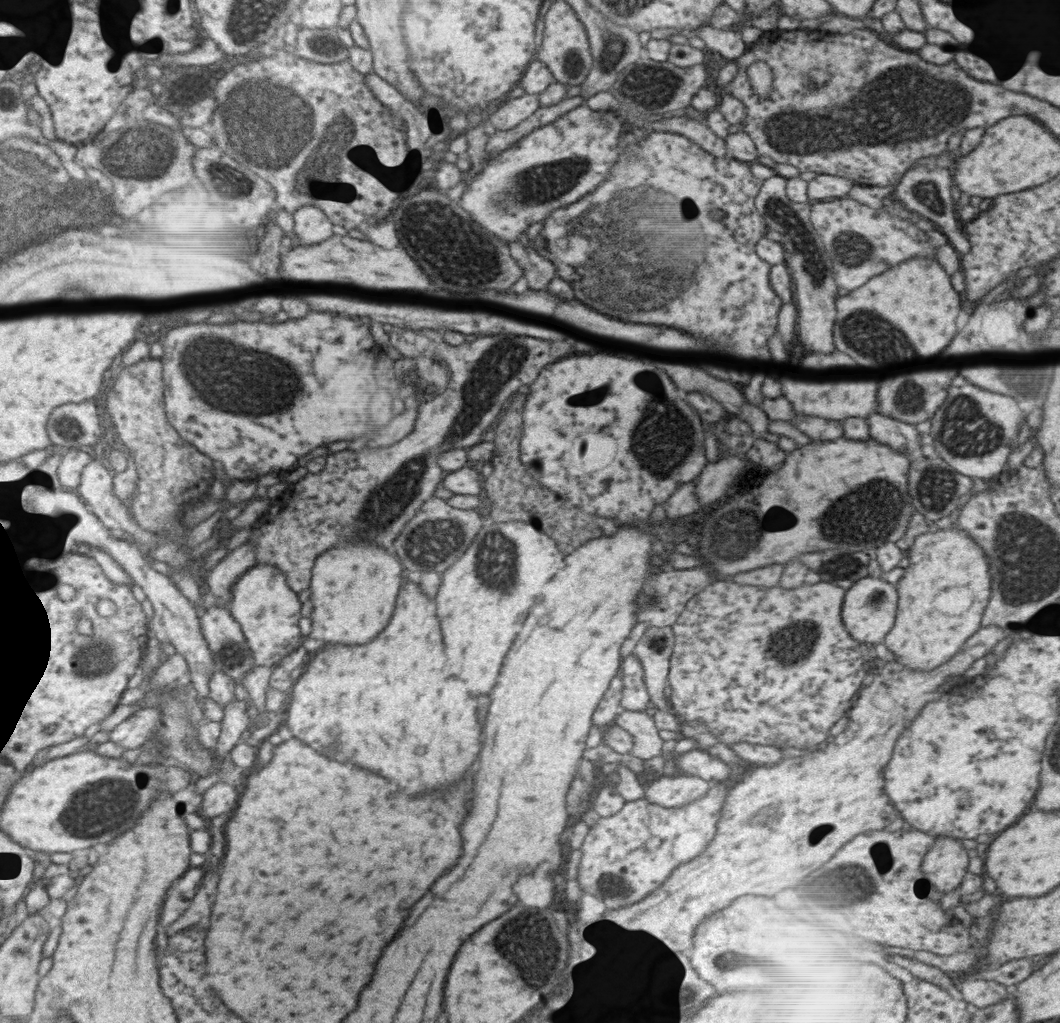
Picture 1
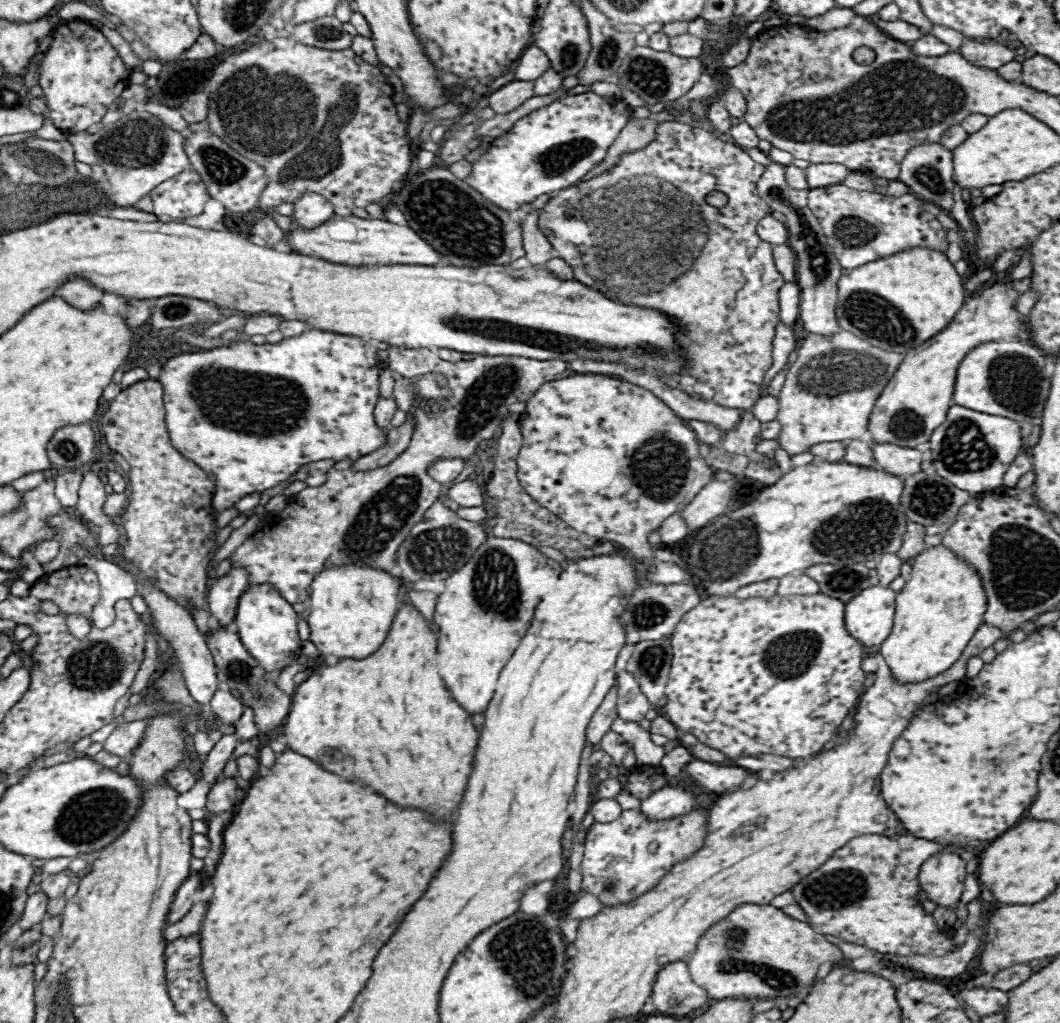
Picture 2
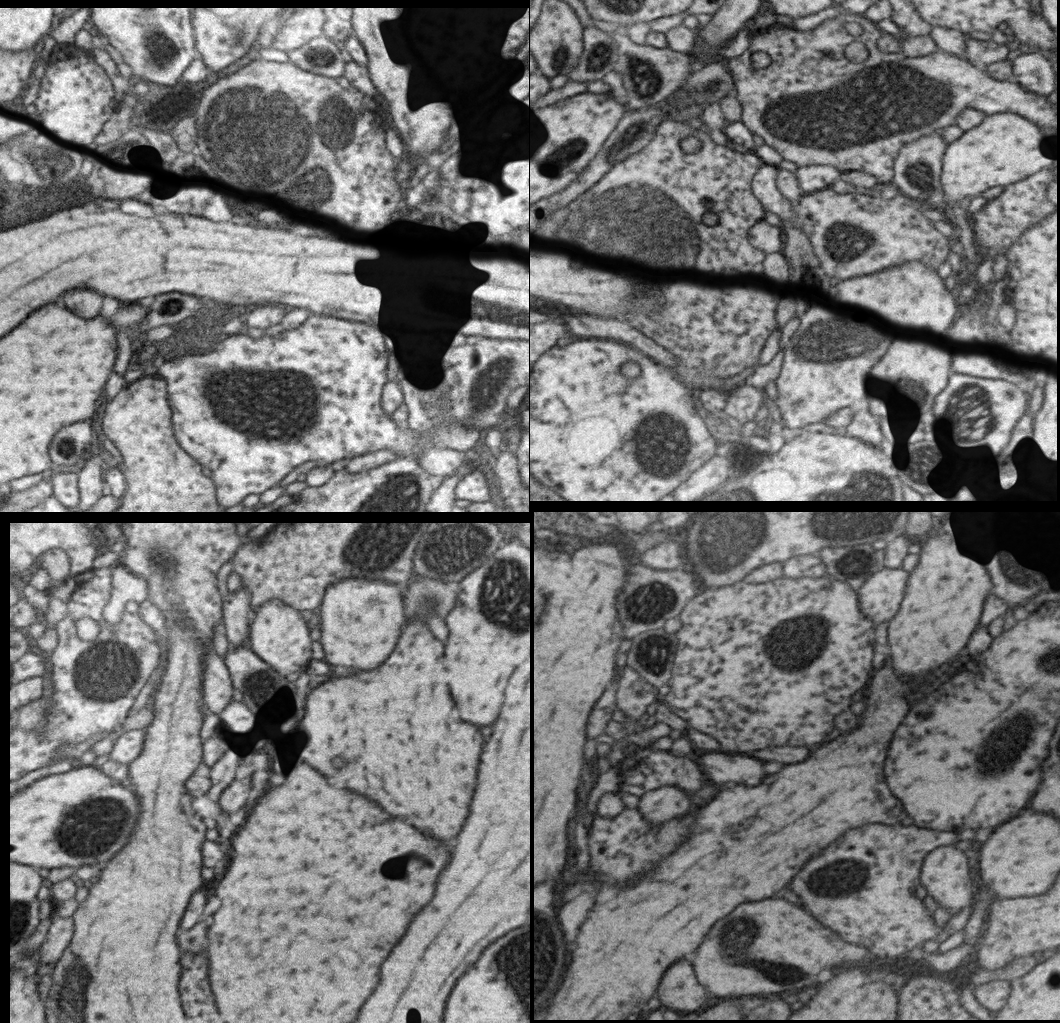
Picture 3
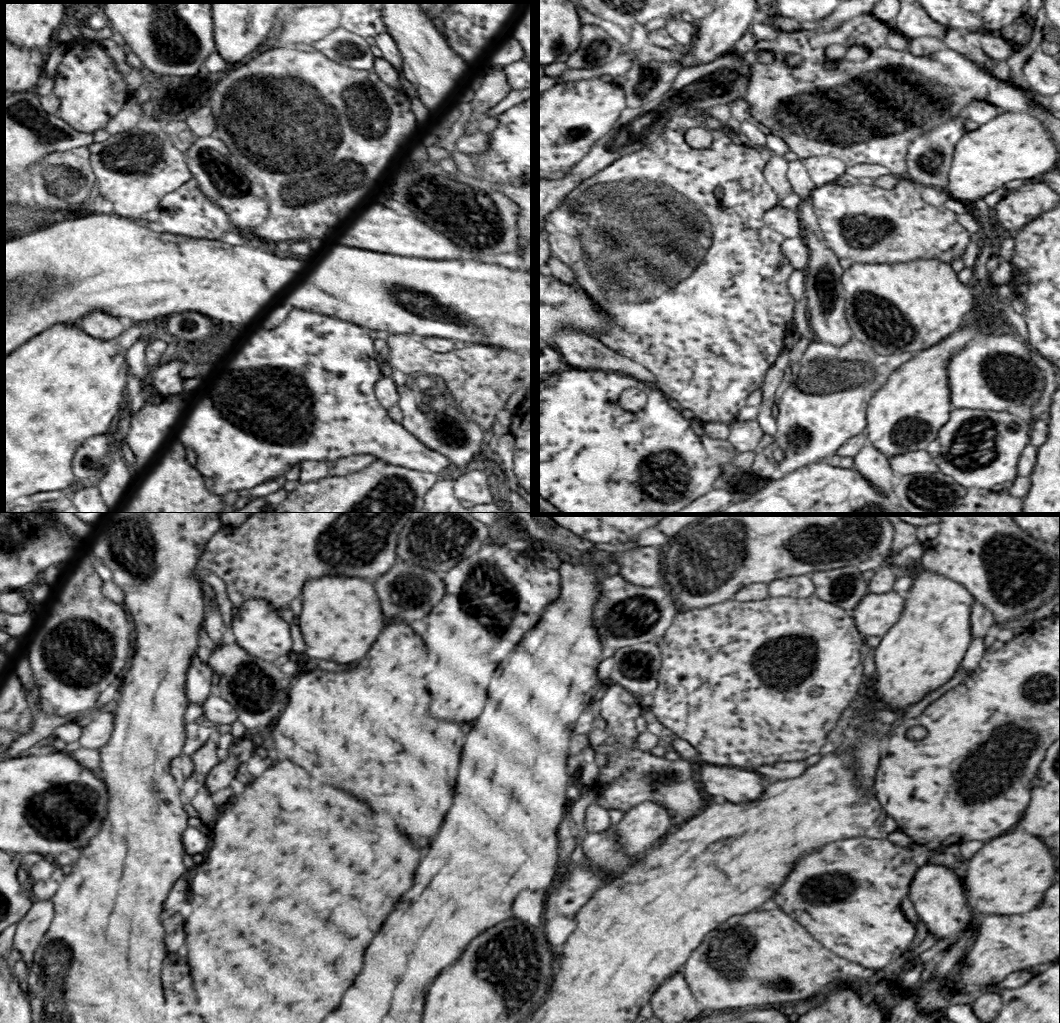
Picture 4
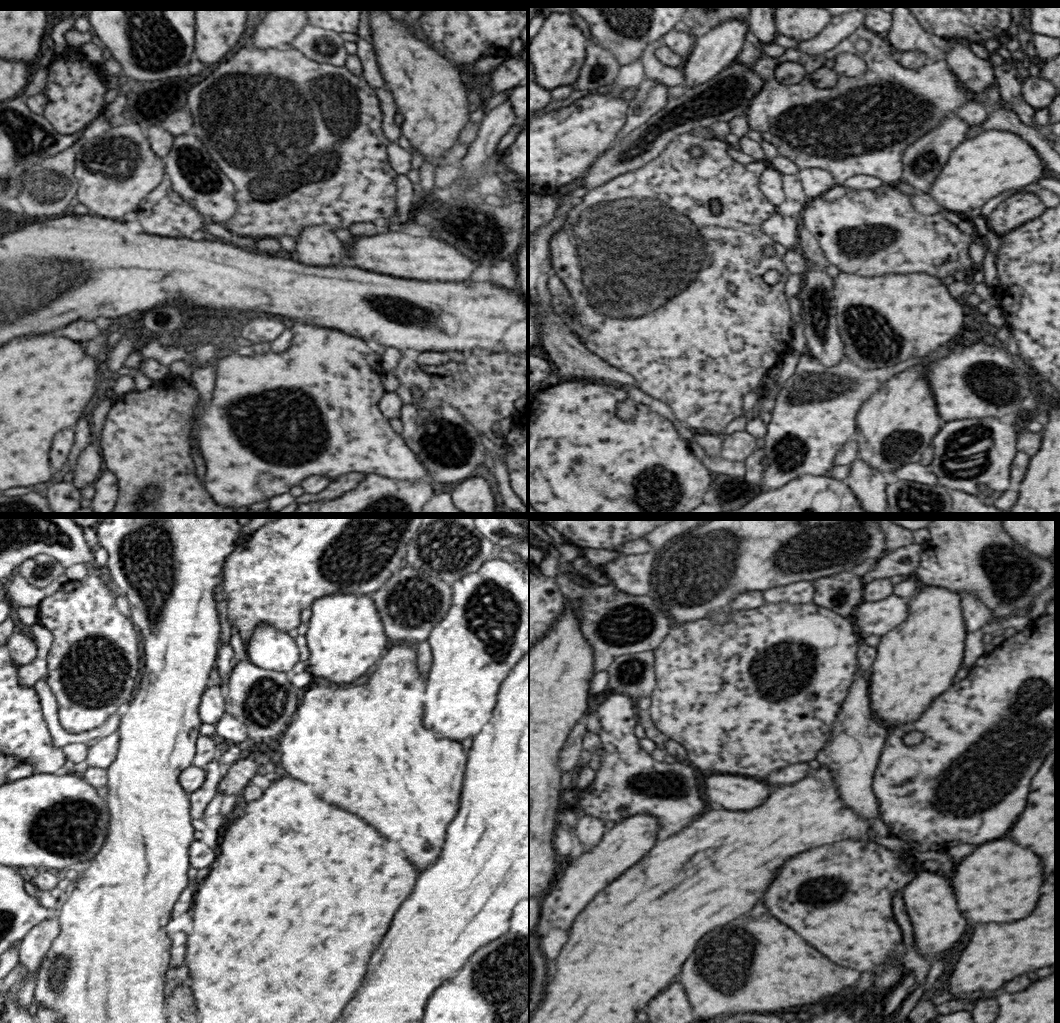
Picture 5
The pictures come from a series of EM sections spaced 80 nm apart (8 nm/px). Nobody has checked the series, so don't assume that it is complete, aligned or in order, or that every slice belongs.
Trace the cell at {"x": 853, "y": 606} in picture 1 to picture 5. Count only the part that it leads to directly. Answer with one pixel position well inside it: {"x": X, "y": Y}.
{"x": 873, "y": 619}

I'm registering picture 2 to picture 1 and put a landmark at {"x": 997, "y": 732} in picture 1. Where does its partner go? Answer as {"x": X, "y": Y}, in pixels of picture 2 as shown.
{"x": 997, "y": 737}

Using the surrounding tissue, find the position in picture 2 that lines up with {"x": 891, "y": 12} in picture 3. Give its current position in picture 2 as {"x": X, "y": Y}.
{"x": 897, "y": 15}

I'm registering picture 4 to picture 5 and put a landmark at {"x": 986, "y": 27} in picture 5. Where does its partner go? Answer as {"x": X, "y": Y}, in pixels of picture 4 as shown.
{"x": 992, "y": 16}

